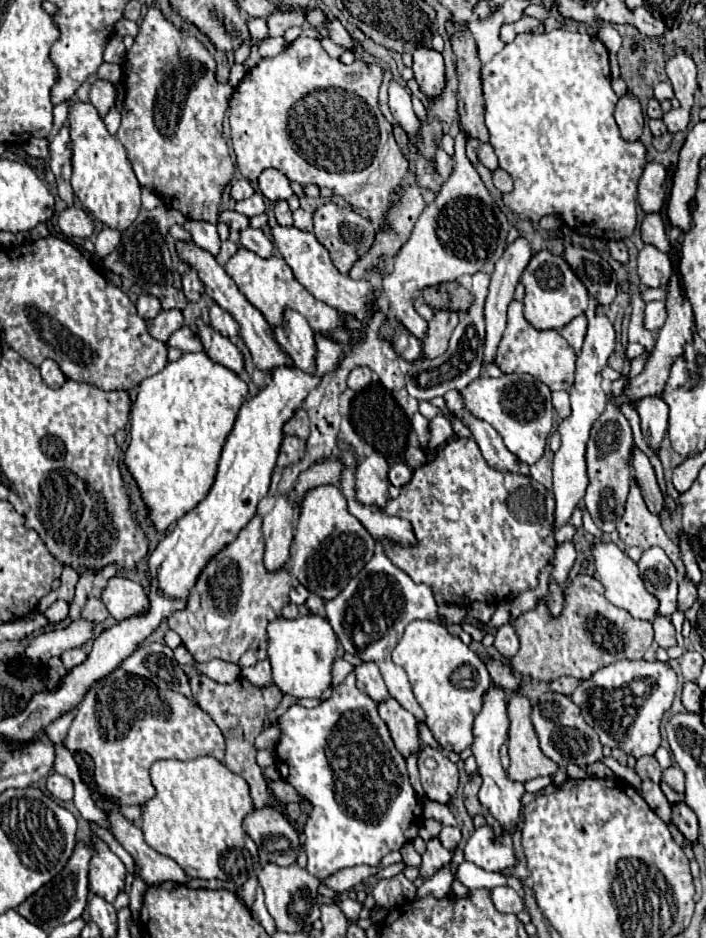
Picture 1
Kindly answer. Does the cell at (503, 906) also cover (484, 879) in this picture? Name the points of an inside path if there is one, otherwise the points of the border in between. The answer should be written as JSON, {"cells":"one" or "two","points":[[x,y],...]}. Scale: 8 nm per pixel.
{"cells":"two","points":[[491,890],[500,886],[507,886],[513,888],[522,897],[522,900],[525,901]]}

